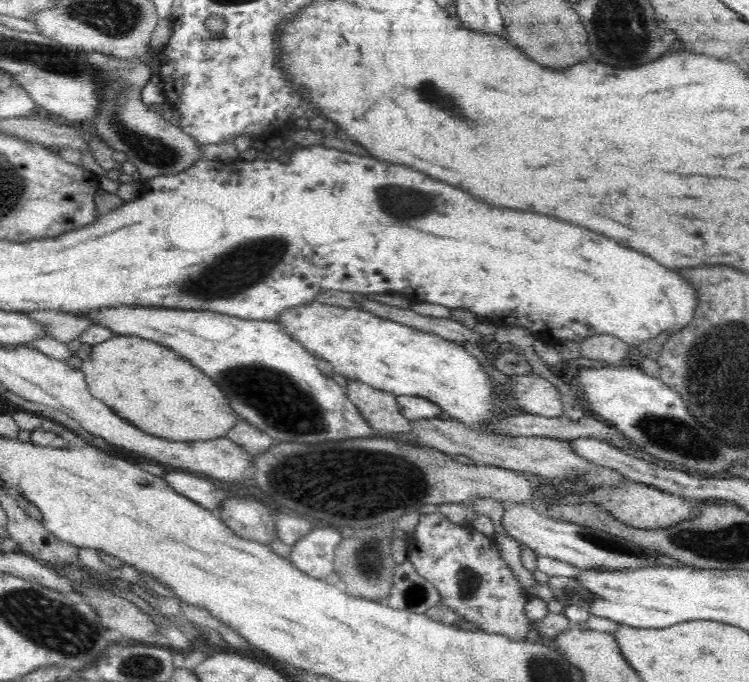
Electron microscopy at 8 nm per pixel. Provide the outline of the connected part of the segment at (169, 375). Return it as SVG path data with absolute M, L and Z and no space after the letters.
M115 334L110 340L93 345L93 350L88 360L83 361L81 370L94 398L148 434L178 442L207 441L225 436L238 422L237 413L231 408L228 397L220 386L216 386L212 378L186 358L160 343Z

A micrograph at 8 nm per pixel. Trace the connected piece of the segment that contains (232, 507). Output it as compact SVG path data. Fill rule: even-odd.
M226 497L221 502L217 515L240 538L265 545L277 538L275 516L270 516L270 510L260 502Z

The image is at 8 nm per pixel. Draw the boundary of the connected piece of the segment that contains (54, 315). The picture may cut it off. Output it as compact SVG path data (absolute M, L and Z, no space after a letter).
M32 310L32 312L24 313L30 315L36 323L40 323L51 338L66 344L79 339L86 328L94 325L94 321L86 317L55 310Z

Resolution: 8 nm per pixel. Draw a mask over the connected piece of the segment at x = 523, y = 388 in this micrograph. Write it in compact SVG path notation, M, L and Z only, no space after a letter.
M538 375L512 376L509 379L514 400L523 412L545 418L563 416L560 391Z

